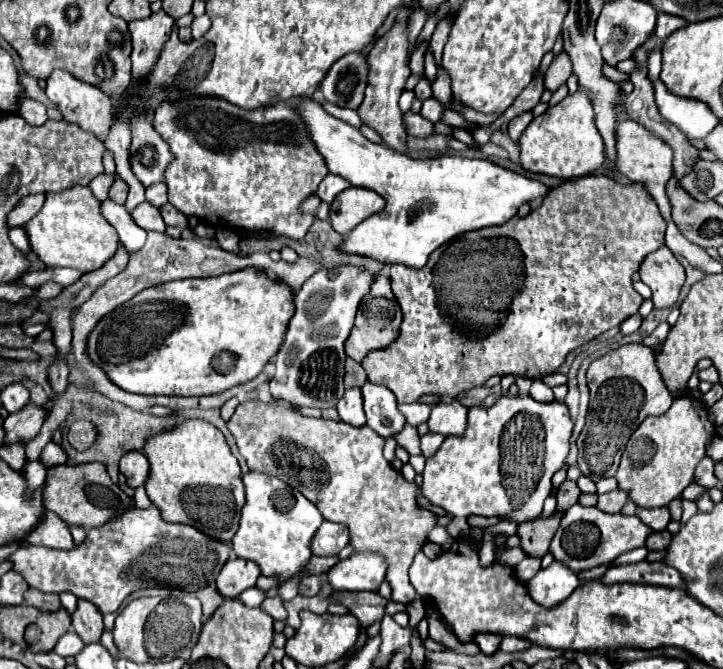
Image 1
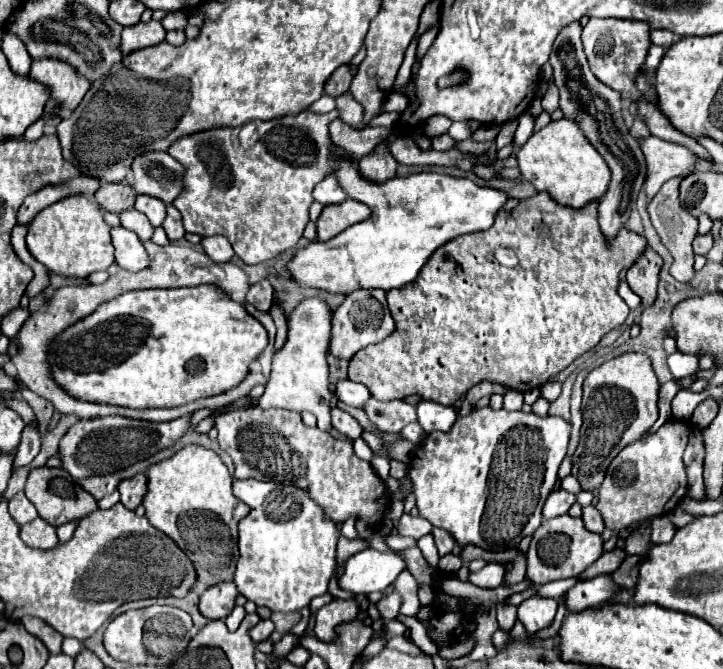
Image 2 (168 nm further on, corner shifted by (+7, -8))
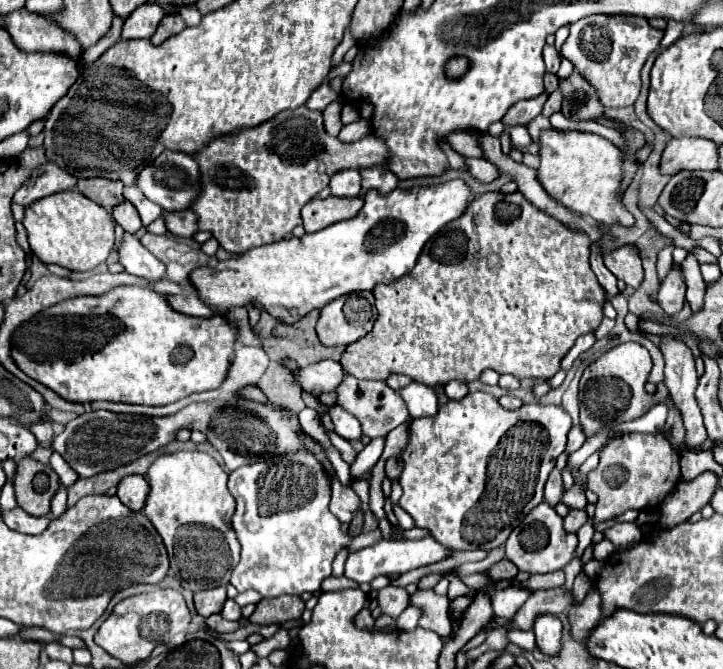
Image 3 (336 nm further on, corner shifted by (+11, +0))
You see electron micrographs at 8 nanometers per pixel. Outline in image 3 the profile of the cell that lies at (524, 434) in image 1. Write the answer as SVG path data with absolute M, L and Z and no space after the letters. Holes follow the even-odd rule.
M468 392L462 400L448 400L446 404L442 404L438 408L436 416L430 418L416 418L410 424L410 444L406 446L406 450L400 454L402 462L404 462L404 470L400 474L400 486L402 486L402 496L398 500L400 508L404 508L412 518L414 524L418 528L424 528L430 532L430 536L434 536L440 544L452 548L452 550L492 550L498 548L506 542L506 538L510 536L512 528L516 524L520 524L520 520L534 508L538 506L544 498L544 484L546 478L550 474L550 470L556 464L556 458L566 450L566 434L572 428L572 420L568 416L568 412L560 406L542 406L542 404L524 404L518 410L506 410L498 404L498 400L492 394L486 392Z

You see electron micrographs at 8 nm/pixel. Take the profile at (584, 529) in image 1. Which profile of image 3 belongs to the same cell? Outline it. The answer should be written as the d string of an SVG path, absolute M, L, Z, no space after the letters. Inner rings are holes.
M542 502L532 512L528 512L528 516L524 516L518 528L512 530L504 548L506 548L506 558L514 562L520 572L548 574L554 570L562 570L572 560L576 544L578 544L576 534L564 532L562 518L554 512L554 508L548 502Z

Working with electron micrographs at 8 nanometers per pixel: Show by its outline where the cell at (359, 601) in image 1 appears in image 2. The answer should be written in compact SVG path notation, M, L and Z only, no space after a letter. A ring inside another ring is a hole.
M390 594L386 598L382 598L378 604L378 612L382 614L384 622L390 622L398 616L398 608L400 608L400 596L398 594Z

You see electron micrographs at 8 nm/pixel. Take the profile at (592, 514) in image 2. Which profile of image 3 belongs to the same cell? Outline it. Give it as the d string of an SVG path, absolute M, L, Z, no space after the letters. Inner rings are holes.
M570 510L568 516L564 518L564 530L566 532L576 532L584 522L588 522L586 512L582 512L582 510Z

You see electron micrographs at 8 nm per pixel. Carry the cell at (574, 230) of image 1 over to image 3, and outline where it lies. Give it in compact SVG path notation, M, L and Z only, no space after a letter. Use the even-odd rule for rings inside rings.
M486 192L486 194L478 196L478 198L474 198L472 204L468 204L468 208L464 210L464 216L452 220L452 224L446 224L434 236L434 242L428 240L428 244L424 246L422 254L418 256L416 266L412 268L412 272L408 276L402 276L400 280L394 280L392 284L376 284L376 288L372 290L374 292L374 300L376 300L374 306L378 310L378 318L374 322L374 328L372 328L372 332L366 338L360 338L358 342L350 344L344 350L340 366L344 368L344 372L348 372L352 376L358 376L358 378L386 380L390 374L406 374L414 382L420 382L420 384L426 384L426 386L448 384L450 380L472 382L472 380L478 380L480 374L486 368L492 368L498 374L512 374L518 380L524 380L524 378L550 380L560 370L560 362L566 356L566 352L574 346L576 338L586 334L586 332L594 332L600 326L602 318L604 318L602 306L606 302L606 294L600 288L594 272L590 270L588 256L590 256L590 240L588 240L588 236L584 236L580 232L570 232L558 220L546 216L536 206L532 206L520 192L512 192L512 194Z

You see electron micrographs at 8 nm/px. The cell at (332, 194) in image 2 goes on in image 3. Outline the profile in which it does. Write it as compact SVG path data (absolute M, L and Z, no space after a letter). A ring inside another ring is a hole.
M344 170L332 176L330 190L332 190L332 196L338 196L338 198L354 198L360 194L360 184L362 184L362 176L358 170Z

